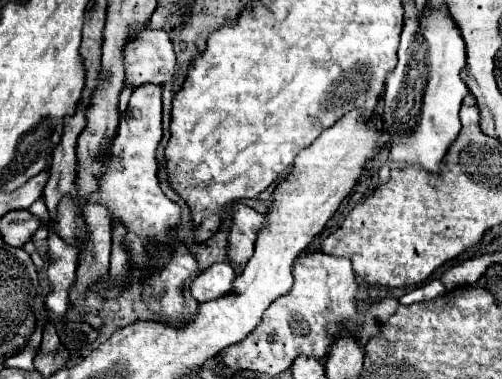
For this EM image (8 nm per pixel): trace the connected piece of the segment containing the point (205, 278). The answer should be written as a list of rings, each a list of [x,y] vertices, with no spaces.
[[[213,263],[205,271],[201,271],[193,283],[191,283],[191,295],[195,301],[203,303],[209,299],[215,299],[219,295],[225,295],[225,289],[231,289],[231,283],[235,279],[233,267],[229,263]]]

